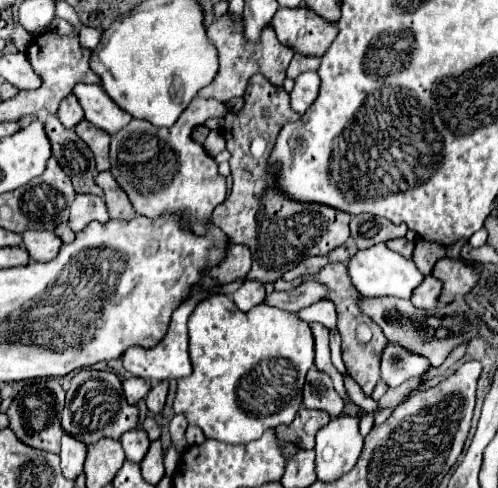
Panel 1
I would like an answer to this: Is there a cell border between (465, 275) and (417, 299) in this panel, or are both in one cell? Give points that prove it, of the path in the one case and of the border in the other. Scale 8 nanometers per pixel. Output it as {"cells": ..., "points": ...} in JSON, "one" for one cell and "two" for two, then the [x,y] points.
{"cells":"two","points":[[432,275],[434,275],[437,279],[440,279],[441,283],[443,283],[443,288],[441,289],[440,294],[440,302],[442,304]]}

